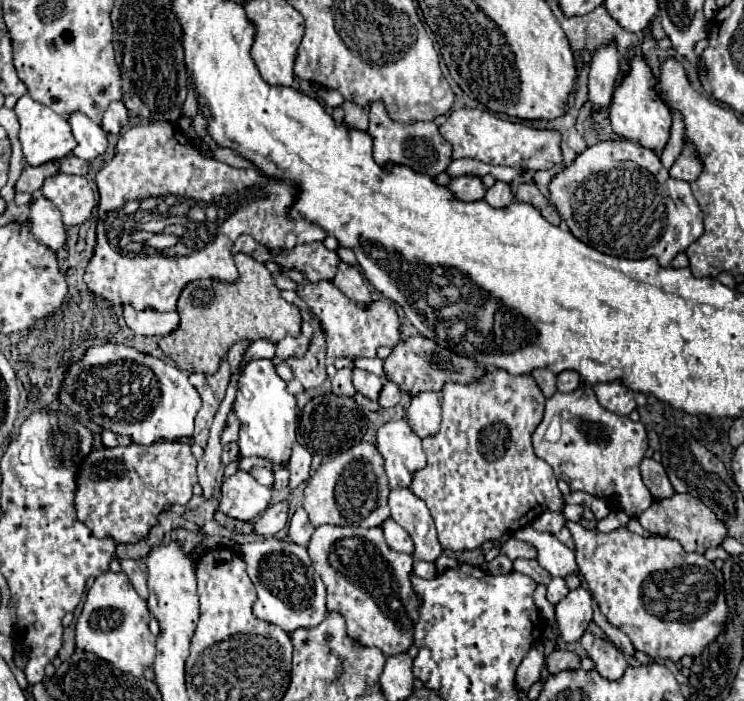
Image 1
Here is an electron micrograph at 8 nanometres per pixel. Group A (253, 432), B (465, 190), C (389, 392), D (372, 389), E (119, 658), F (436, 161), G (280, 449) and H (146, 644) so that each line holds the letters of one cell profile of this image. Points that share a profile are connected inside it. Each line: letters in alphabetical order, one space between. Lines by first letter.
A G
B
C
D
E H
F

